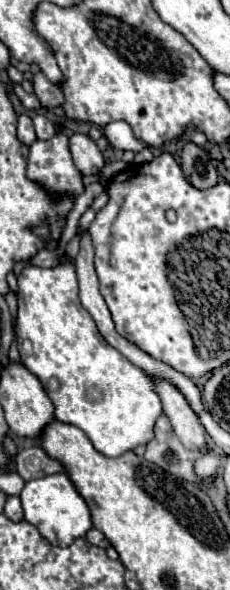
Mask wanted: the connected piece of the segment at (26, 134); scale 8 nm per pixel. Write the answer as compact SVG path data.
M21 114L19 116L19 124L17 124L17 136L23 144L33 144L37 140L35 130L33 130L33 120L29 114Z

